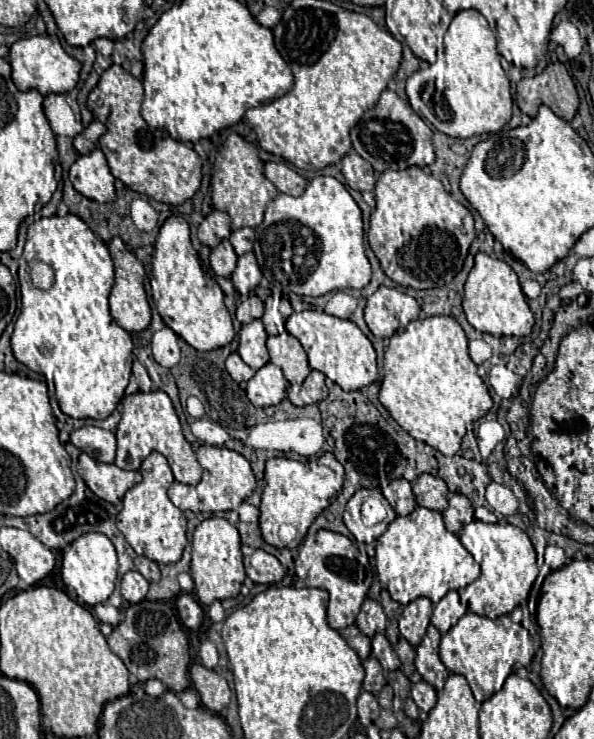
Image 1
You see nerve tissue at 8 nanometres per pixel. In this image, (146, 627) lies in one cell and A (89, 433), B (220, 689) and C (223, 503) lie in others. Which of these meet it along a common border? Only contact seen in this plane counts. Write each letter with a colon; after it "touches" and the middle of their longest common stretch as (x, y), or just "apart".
A: apart
B: touches (189, 676)
C: apart

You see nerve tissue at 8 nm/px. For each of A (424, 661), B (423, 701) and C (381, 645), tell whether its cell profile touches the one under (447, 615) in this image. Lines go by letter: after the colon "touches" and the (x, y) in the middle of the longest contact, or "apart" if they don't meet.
A: touches (436, 627)
B: apart
C: apart

